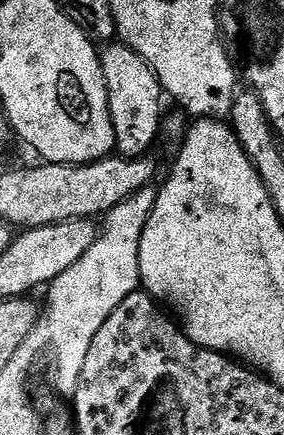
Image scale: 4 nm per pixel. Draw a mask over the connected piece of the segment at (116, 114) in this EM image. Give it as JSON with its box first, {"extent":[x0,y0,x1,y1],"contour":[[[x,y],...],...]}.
{"extent":[99,41,165,159],"contour":[[[122,41],[112,42],[110,45],[102,48],[99,60],[101,61],[101,69],[105,77],[105,89],[109,103],[109,117],[113,121],[113,133],[115,134],[115,151],[125,159],[141,159],[148,154],[147,151],[155,143],[155,138],[160,138],[161,128],[165,118],[165,110],[163,111],[163,99],[165,100],[165,92],[163,86],[159,83],[159,77],[155,74],[155,70],[147,64],[133,50]]]}

